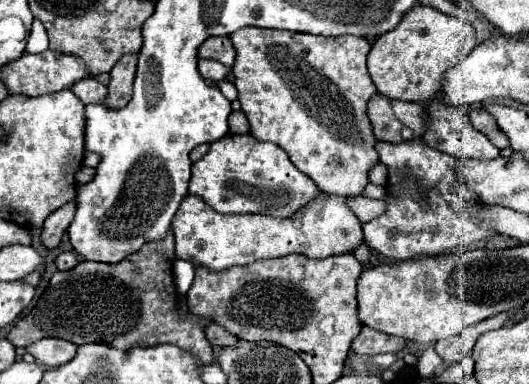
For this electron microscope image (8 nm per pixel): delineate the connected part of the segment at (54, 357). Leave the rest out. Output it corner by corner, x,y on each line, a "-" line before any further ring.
39,339
27,351
45,367
59,367
75,357
77,345
65,339

